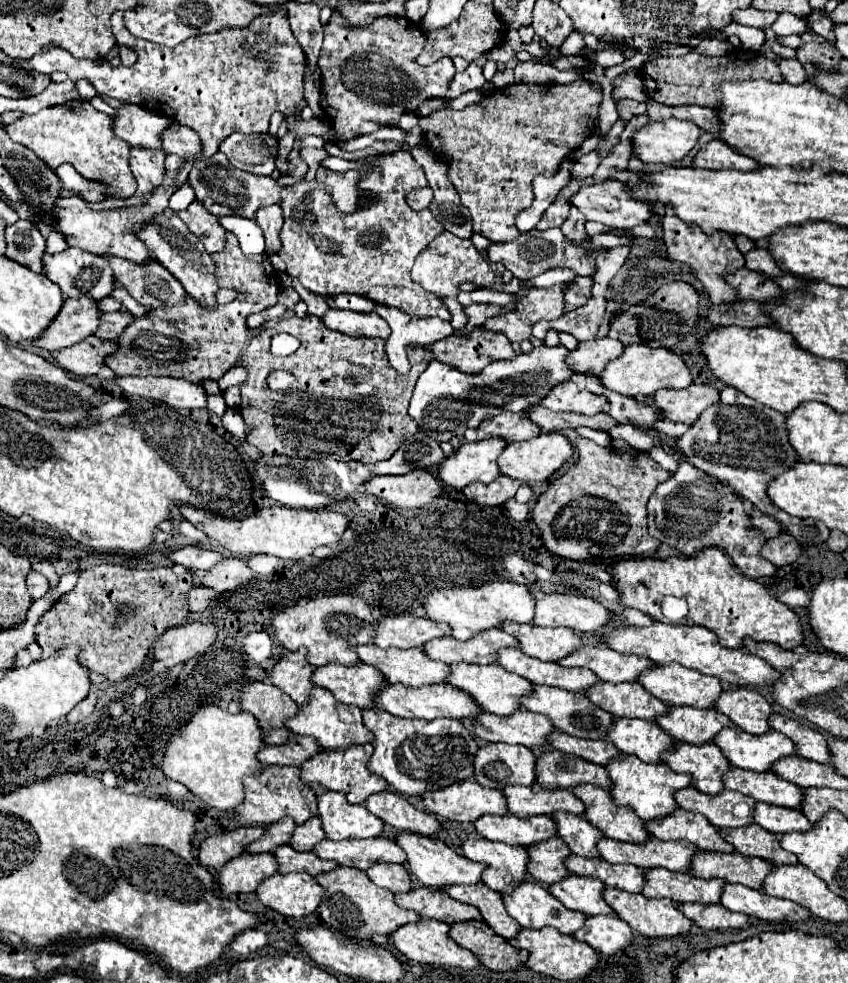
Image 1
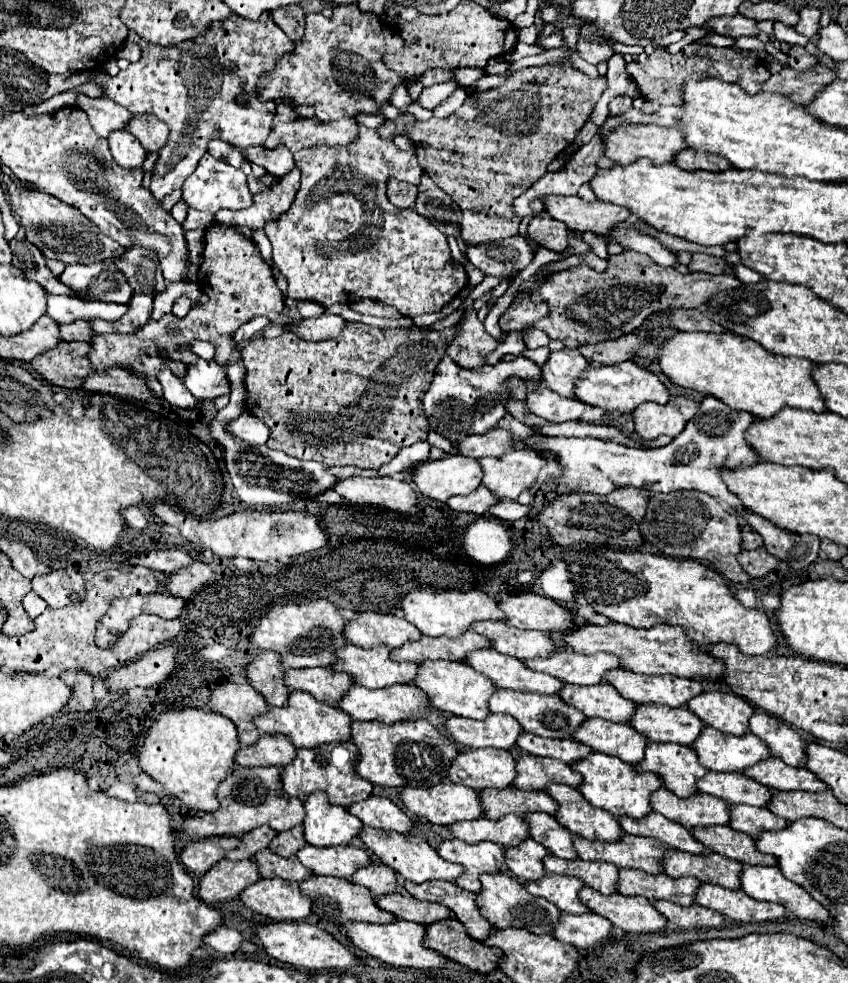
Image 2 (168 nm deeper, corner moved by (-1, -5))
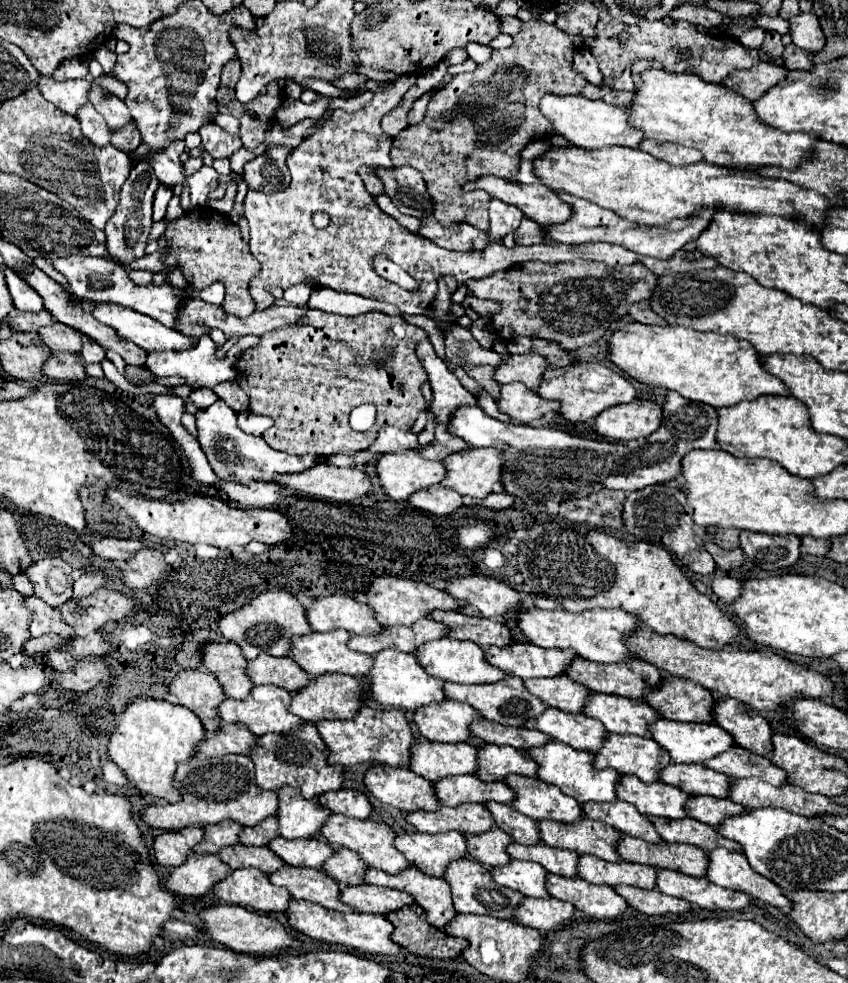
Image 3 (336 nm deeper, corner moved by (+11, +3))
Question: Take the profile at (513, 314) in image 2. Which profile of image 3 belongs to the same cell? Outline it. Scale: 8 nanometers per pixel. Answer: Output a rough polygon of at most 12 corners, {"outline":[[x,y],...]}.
{"outline":[[466,296],[462,304],[474,308],[480,316],[494,316],[500,304]]}

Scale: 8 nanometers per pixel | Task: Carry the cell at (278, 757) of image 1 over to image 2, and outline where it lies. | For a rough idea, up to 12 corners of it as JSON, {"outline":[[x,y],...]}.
{"outline":[[264,734],[236,752],[238,766],[278,766],[296,758],[284,736]]}

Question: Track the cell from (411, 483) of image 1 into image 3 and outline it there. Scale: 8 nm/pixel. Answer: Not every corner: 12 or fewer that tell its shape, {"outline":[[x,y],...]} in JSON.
{"outline":[[332,464],[278,476],[307,498],[356,500],[372,492],[358,468]]}

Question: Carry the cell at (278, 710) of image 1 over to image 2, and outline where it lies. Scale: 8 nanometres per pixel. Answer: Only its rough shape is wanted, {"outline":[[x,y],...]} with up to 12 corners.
{"outline":[[224,682],[210,710],[228,716],[240,746],[260,738],[252,716],[266,712],[250,684]]}

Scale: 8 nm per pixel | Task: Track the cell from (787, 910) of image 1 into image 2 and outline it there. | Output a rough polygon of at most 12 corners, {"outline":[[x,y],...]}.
{"outline":[[700,884],[694,902],[736,922],[770,922],[786,914],[740,890]]}

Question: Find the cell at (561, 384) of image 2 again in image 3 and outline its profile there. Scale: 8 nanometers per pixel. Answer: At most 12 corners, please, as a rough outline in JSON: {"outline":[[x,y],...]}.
{"outline":[[528,352],[510,356],[494,378],[540,388],[548,358]]}

